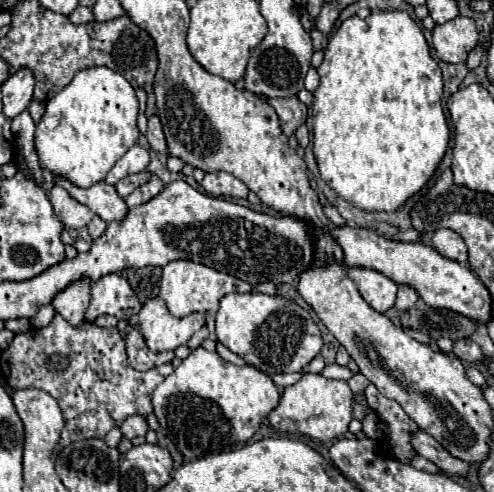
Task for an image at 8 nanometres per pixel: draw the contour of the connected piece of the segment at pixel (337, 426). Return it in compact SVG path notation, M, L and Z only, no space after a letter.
M304 372L296 384L284 388L280 404L268 414L268 420L274 430L298 432L314 440L328 442L348 432L348 424L352 420L352 396L354 394L344 380L330 380L322 374Z

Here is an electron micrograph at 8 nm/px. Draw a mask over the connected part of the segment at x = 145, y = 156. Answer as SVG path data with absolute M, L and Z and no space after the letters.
M134 144L116 164L114 168L108 172L106 176L106 182L108 184L116 184L118 180L122 180L124 176L130 176L130 174L138 174L138 172L144 172L150 164L150 154L146 148L142 148L140 144Z

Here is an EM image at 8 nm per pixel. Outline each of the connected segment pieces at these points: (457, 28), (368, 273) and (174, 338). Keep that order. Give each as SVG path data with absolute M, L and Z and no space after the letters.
M456 16L432 30L432 44L442 62L464 62L468 52L478 44L476 22L466 16Z
M350 268L348 276L356 282L362 298L376 312L386 312L394 306L398 284L394 280L390 280L388 276L384 276L376 270L370 270L370 268Z
M162 298L148 300L140 314L138 314L138 326L140 332L152 352L164 352L174 350L188 342L188 338L198 332L206 324L204 314L188 314L184 318L174 318L166 302Z

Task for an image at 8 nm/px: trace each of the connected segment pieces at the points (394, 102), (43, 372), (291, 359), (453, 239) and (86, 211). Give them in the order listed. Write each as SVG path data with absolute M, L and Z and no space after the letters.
M380 10L366 18L350 16L328 40L318 76L320 86L312 104L312 136L322 180L340 198L362 210L398 210L430 180L450 142L440 104L442 70L430 56L422 28L402 10Z
M56 314L46 328L30 328L24 334L16 334L4 352L8 360L6 380L12 388L40 388L56 398L66 422L64 442L104 438L110 428L120 426L134 414L144 416L150 428L158 430L158 420L152 412L152 390L174 368L172 364L162 364L156 370L138 372L128 366L124 338L118 328L98 328L92 322L74 328Z
M260 292L224 296L216 314L216 336L246 364L264 372L270 370L270 374L302 372L324 344L318 324L304 306L284 296Z
M446 228L436 230L434 236L432 236L432 248L438 254L442 254L444 258L450 258L454 262L460 262L460 264L468 262L466 244L460 238L460 234L456 234L454 230L446 230Z
M54 186L50 190L50 202L54 206L54 212L56 216L60 218L60 222L66 226L66 228L84 228L88 226L88 222L92 220L94 212L90 208L86 208L84 204L76 202L64 188L60 186Z

